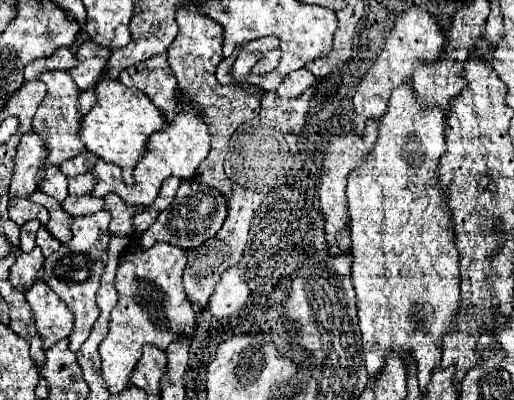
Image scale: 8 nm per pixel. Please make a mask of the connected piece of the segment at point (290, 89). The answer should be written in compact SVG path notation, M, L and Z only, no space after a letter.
M295 70L283 78L281 86L277 88L277 94L281 98L297 98L315 84L317 84L317 78L309 70Z

